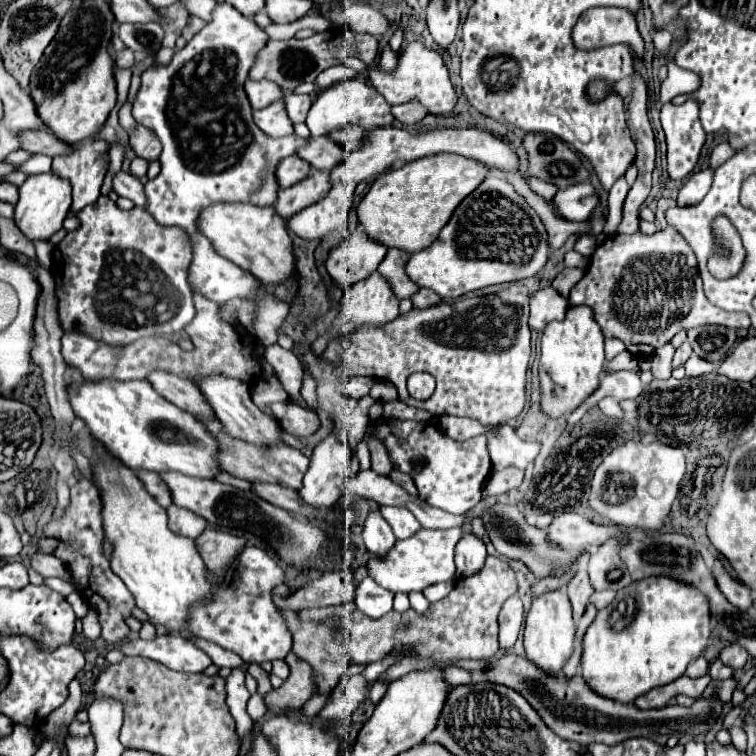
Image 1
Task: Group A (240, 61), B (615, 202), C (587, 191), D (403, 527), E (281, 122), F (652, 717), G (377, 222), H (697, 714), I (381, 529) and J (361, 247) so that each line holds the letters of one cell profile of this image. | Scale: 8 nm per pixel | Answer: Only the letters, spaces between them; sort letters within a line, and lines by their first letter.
A
B
C
D
E
F H
G
I
J

